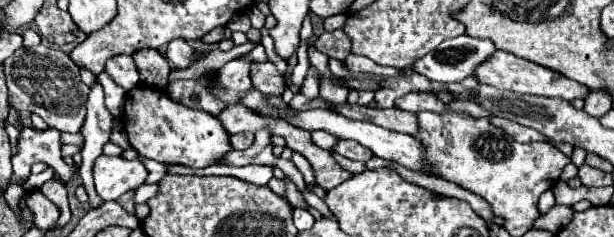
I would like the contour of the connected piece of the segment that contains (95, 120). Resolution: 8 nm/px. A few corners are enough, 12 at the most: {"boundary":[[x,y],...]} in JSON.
{"boundary":[[99,82],[89,92],[79,176],[89,206],[103,200],[93,186],[91,168],[109,142],[115,118],[105,108]]}

